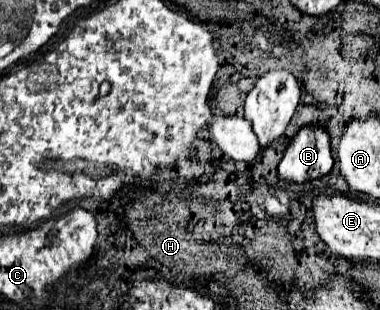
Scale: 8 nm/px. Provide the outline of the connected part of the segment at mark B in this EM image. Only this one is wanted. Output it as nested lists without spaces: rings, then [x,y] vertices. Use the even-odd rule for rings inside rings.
[[[304,125],[298,129],[298,133],[292,137],[290,145],[284,151],[284,157],[278,165],[280,179],[290,179],[296,183],[302,183],[306,179],[318,179],[322,175],[328,175],[332,171],[332,153],[330,153],[330,135],[322,125]]]

